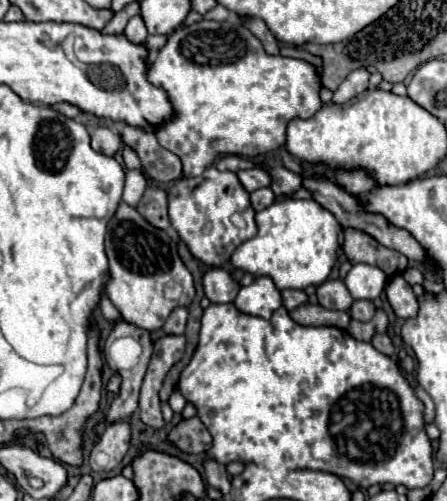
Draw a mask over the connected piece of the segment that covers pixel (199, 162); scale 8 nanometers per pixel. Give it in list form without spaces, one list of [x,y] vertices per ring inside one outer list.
[[[228,18],[224,22],[214,22],[214,20],[200,20],[192,26],[186,26],[186,28],[180,28],[176,30],[174,34],[170,34],[168,42],[164,48],[160,48],[160,54],[158,58],[154,60],[154,64],[150,66],[148,70],[148,82],[152,82],[154,86],[160,86],[168,92],[170,100],[172,100],[172,106],[174,106],[174,118],[164,124],[162,128],[156,130],[156,138],[158,142],[168,148],[170,152],[174,152],[182,164],[184,164],[184,174],[186,176],[200,176],[212,162],[218,154],[242,154],[242,156],[258,156],[258,154],[266,154],[266,152],[272,152],[276,148],[280,148],[284,142],[286,142],[286,126],[292,118],[312,118],[320,108],[322,108],[322,102],[320,102],[320,90],[322,90],[322,82],[320,82],[320,76],[318,76],[318,70],[314,64],[310,64],[308,60],[300,60],[300,58],[286,58],[286,56],[272,56],[264,50],[262,42],[246,28],[242,26],[236,18]]]

